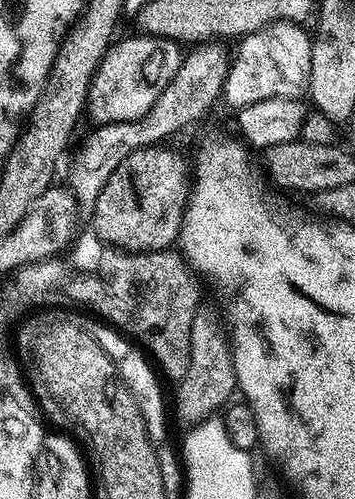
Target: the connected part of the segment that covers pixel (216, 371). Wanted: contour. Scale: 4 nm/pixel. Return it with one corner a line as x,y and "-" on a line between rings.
206,307
198,308
195,319
191,323
191,367
187,367
187,375
176,382
177,389
177,413
186,421
186,426
194,427
203,421
210,420
216,411
224,410
230,404
232,393
237,389
237,376
233,366
233,350
229,347
229,339
222,322

